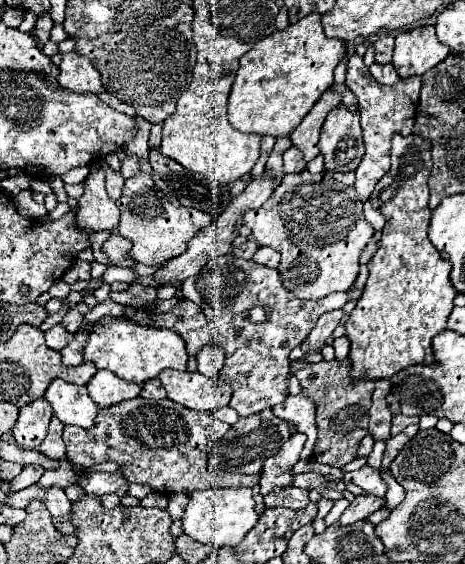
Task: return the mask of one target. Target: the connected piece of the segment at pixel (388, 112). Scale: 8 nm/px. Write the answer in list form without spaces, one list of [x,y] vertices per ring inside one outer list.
[[[352,54],[348,58],[346,86],[358,96],[358,102],[360,102],[360,126],[362,126],[362,138],[364,138],[364,146],[366,146],[362,162],[356,168],[356,182],[354,182],[354,188],[356,188],[356,192],[358,192],[362,202],[368,200],[368,196],[372,194],[374,186],[378,184],[378,180],[390,170],[392,136],[394,134],[408,136],[412,132],[414,118],[416,118],[416,108],[418,108],[418,98],[420,98],[420,84],[422,82],[420,82],[418,76],[412,76],[412,78],[406,78],[406,80],[398,80],[398,84],[392,84],[392,86],[376,84],[372,74],[364,66],[362,56]]]

